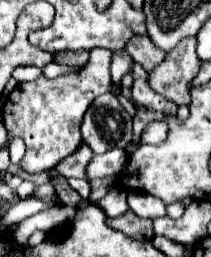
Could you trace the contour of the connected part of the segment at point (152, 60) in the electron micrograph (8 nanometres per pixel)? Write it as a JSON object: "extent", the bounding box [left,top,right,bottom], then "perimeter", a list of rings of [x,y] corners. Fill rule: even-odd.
{"extent":[125,36,165,72],"perimeter":[[[135,36],[133,40],[129,40],[125,50],[147,72],[153,72],[153,68],[165,60],[165,52],[161,52],[159,48],[153,48],[153,42],[147,36]]]}

